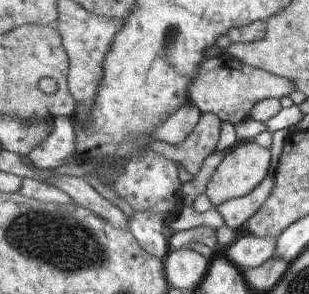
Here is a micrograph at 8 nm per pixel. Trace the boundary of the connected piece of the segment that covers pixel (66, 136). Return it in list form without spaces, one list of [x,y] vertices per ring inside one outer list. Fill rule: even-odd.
[[[56,115],[54,131],[52,135],[42,141],[40,147],[36,147],[32,153],[27,153],[32,165],[38,169],[52,169],[61,164],[70,163],[75,154],[75,133],[71,117],[67,115]]]

